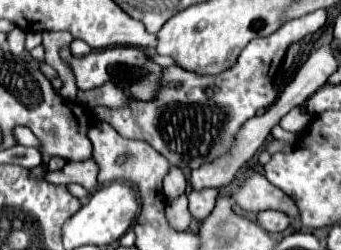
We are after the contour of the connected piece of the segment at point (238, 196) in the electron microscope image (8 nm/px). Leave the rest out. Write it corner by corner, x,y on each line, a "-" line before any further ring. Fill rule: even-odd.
254,172
240,184
234,192
232,198
236,204
248,212
262,212
262,210
280,210
298,220
298,208
290,196
286,196
280,188
270,184
264,174

